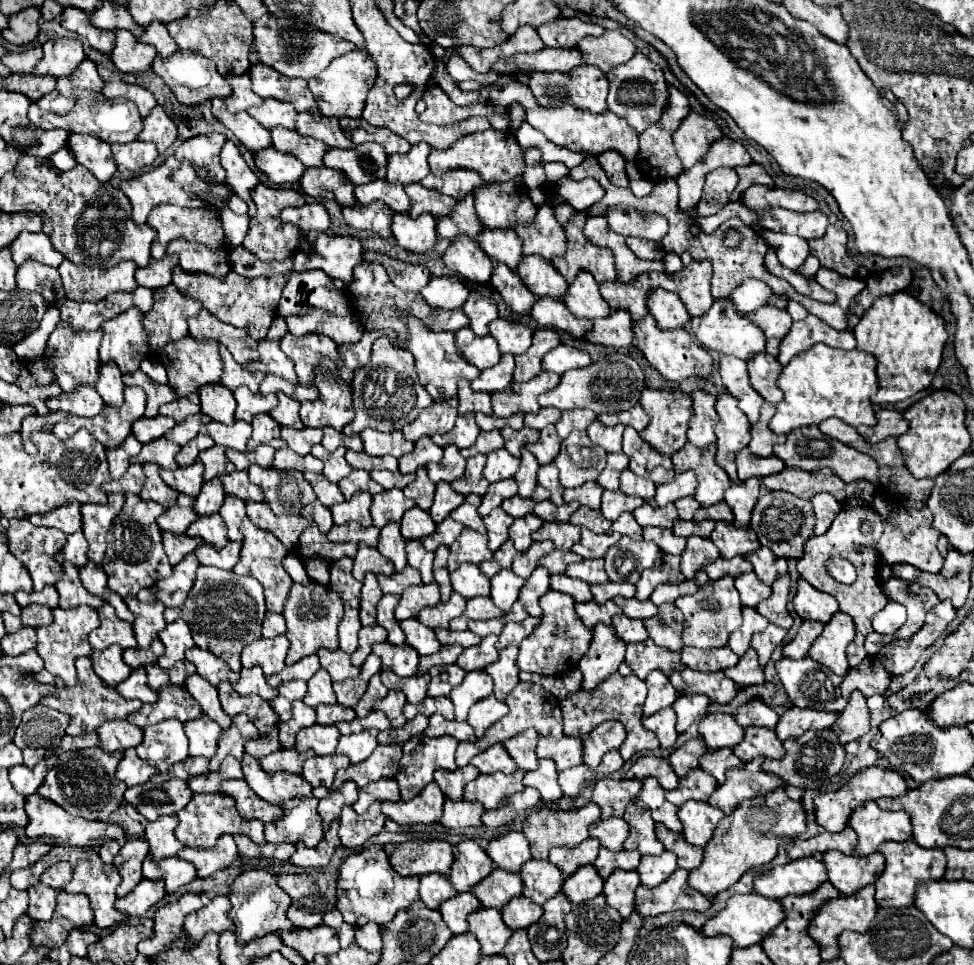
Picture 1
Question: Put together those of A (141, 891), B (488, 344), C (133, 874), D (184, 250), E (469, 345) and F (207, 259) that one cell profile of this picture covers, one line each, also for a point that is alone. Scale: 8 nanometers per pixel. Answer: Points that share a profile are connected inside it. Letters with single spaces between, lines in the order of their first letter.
A
B E
C
D F

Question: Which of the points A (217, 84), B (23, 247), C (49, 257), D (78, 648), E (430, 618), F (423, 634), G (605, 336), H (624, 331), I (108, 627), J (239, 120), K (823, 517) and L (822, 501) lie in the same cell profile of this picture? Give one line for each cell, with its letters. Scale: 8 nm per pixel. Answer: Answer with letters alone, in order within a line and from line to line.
A
B C
D
E
F
G H
I
J
K L

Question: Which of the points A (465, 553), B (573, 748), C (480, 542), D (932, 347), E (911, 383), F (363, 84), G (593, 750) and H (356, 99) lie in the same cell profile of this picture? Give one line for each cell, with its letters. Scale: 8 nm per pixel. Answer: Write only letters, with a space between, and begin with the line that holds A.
A C
B
D E
F H
G

